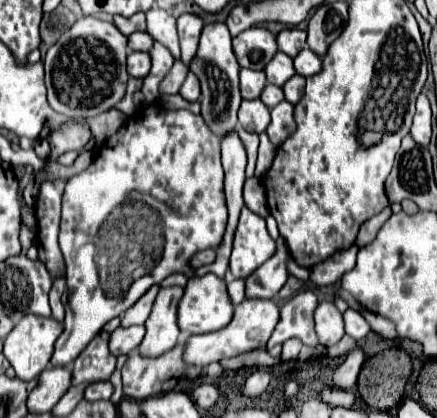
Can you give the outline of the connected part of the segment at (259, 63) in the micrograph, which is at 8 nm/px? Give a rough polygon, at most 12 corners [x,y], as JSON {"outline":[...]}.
{"outline":[[250,27],[232,39],[240,67],[264,69],[276,37]]}

